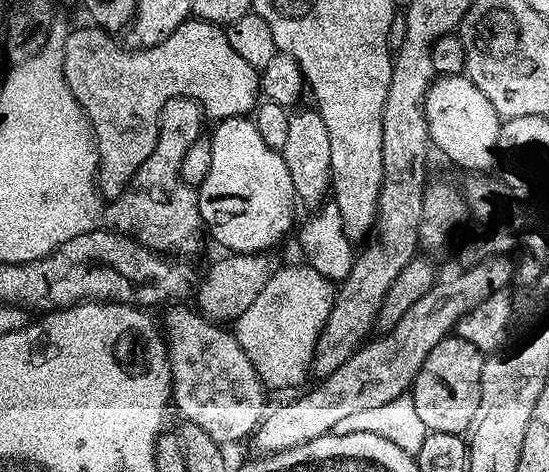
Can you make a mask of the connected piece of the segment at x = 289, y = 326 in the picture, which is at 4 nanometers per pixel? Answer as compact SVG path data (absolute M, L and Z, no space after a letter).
M278 266L263 293L235 321L237 341L269 389L293 387L310 374L315 341L333 307L334 284L313 267L300 266Z

